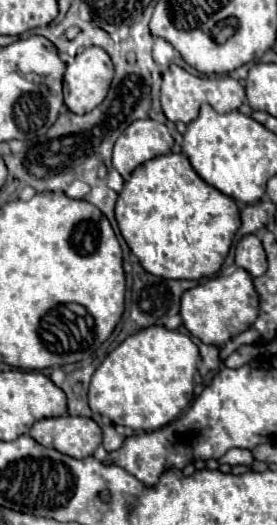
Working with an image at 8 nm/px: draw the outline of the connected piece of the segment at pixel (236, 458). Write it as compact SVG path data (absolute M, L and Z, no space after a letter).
M230 449L220 459L220 463L230 463L230 465L252 465L252 461L254 461L254 455L252 451L246 451L246 449Z

